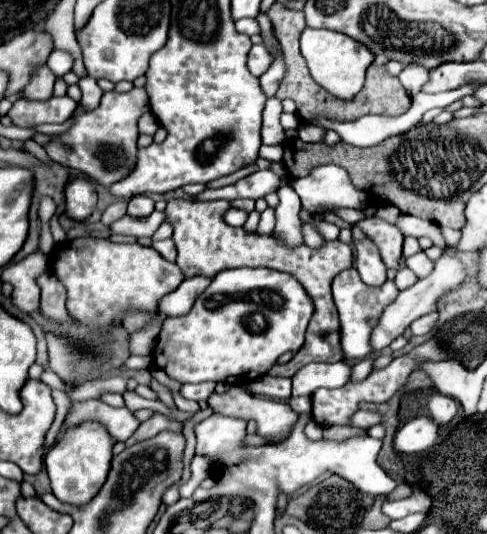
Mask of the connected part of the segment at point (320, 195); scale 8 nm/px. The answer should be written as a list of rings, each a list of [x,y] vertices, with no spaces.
[[[318,166],[308,176],[290,182],[312,216],[332,210],[336,206],[364,210],[368,206],[368,196],[356,190],[350,182],[348,172],[338,166]]]

